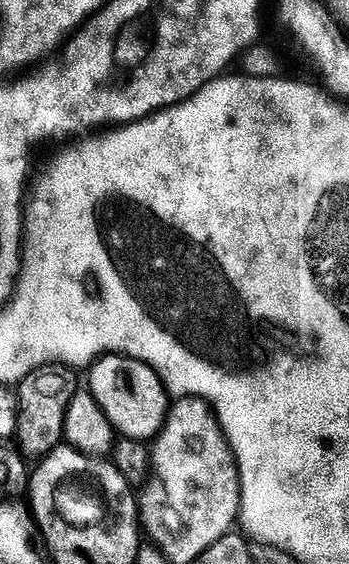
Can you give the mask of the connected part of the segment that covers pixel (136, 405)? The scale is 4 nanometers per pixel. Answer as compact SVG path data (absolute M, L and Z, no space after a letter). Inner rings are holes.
M124 356L99 357L88 369L90 374L89 393L96 399L96 403L104 411L104 415L115 430L122 437L131 437L137 441L153 442L162 432L162 425L166 422L172 398L162 386L162 381L143 362Z

